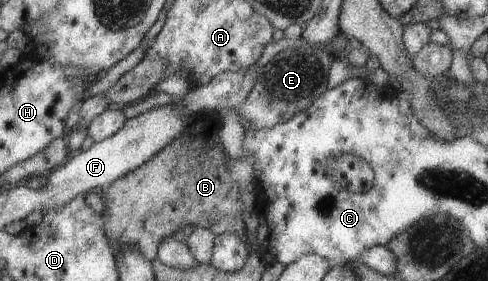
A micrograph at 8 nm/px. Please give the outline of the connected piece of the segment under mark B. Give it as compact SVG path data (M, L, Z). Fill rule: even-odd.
M203 112L189 121L189 127L176 140L102 189L102 230L113 252L122 246L136 246L146 260L153 261L157 243L186 225L201 226L214 236L230 234L243 244L242 201L238 183L227 171L229 158L220 144L219 132L220 116Z

